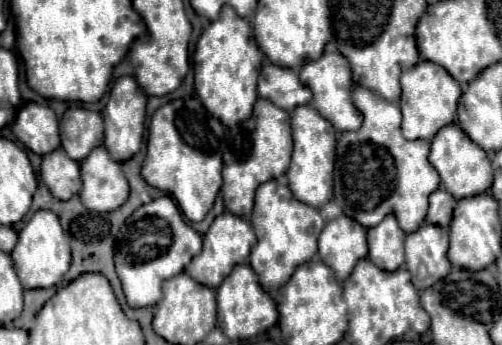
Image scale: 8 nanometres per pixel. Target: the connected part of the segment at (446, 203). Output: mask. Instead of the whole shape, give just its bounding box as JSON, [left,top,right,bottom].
[426,187,456,227]

